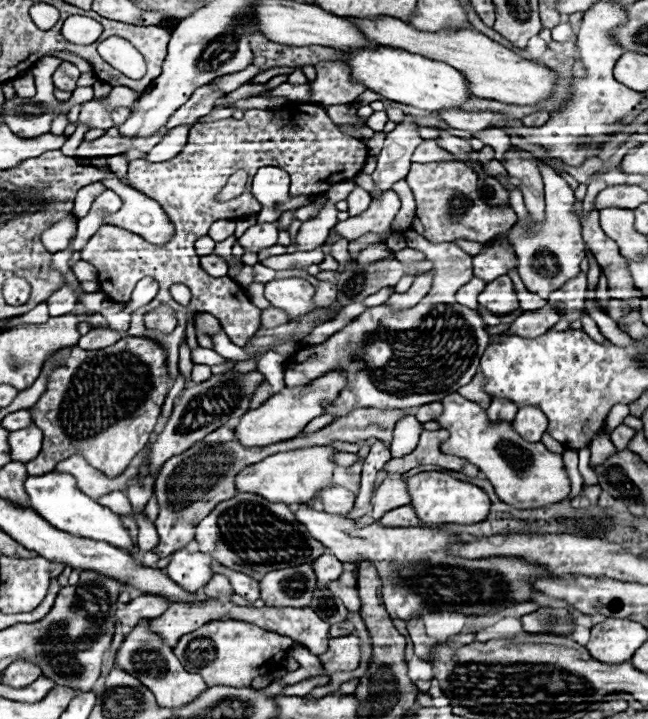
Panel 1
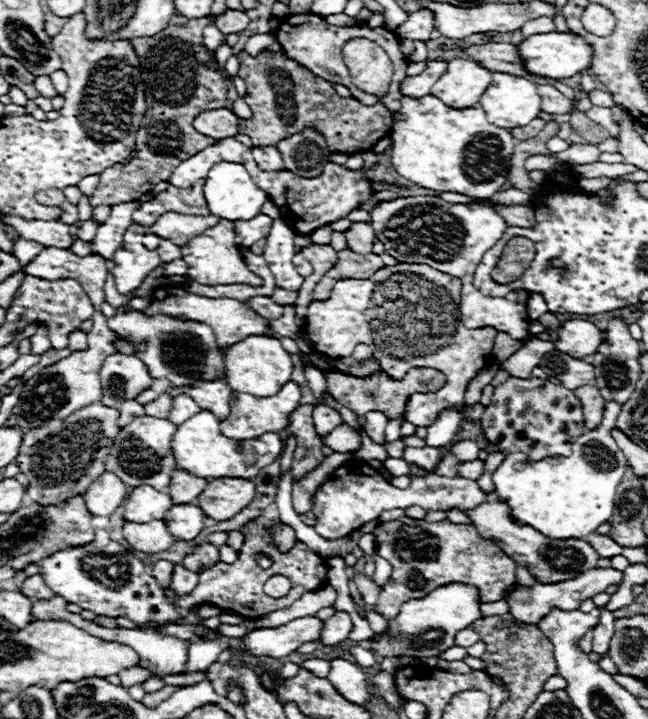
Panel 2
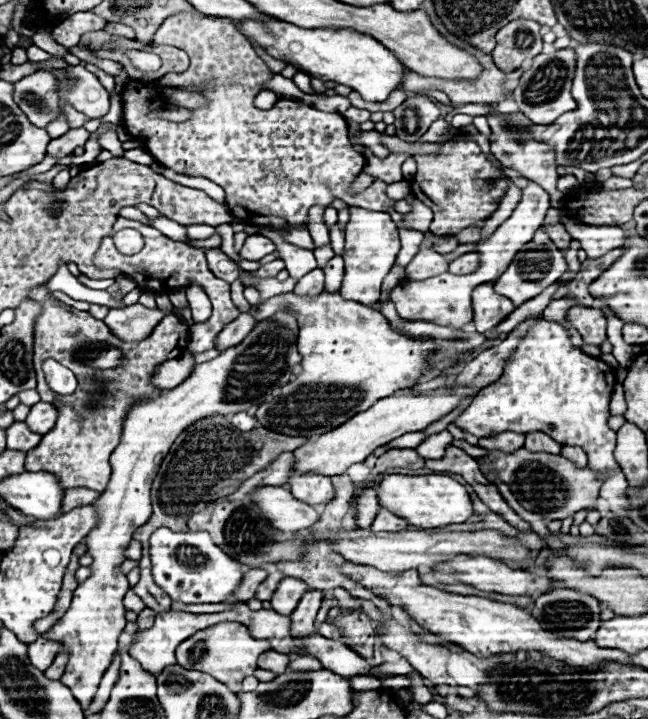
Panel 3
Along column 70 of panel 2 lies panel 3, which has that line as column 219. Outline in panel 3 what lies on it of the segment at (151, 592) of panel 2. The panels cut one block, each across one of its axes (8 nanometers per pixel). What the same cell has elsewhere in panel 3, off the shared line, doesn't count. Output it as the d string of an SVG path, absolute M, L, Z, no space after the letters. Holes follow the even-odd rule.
M158 528L150 536L150 562L152 562L152 576L154 582L174 600L174 602L184 602L184 604L218 604L228 600L236 586L240 586L240 578L244 578L244 572L248 570L244 564L236 562L234 558L228 558L210 538L208 532L198 530L198 532L172 532L170 528ZM180 546L196 546L204 554L204 564L196 568L184 566L176 554Z

